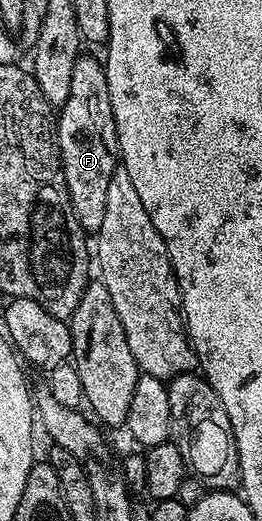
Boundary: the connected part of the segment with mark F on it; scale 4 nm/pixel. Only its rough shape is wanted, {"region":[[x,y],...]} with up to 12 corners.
{"region":[[75,60],[56,137],[79,225],[96,232],[119,163],[104,64]]}

